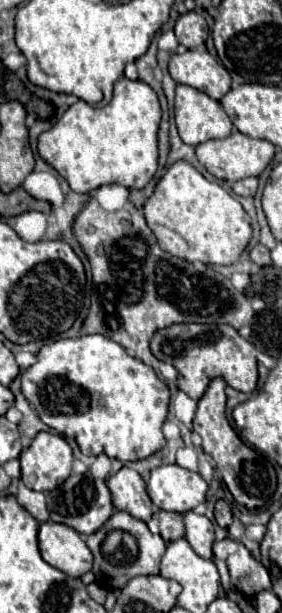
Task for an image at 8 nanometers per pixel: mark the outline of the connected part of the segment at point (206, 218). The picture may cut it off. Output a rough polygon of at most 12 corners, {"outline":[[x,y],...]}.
{"outline":[[180,160],[144,216],[160,248],[230,266],[252,226],[218,182]]}

